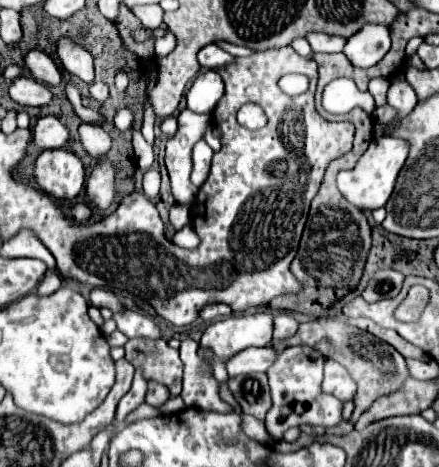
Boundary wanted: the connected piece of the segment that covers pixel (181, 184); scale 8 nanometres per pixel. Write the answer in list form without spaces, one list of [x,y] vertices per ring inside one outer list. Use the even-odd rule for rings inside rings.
[[[190,109],[178,115],[178,133],[166,143],[166,169],[172,181],[172,195],[178,203],[194,203],[198,189],[190,181],[192,147],[204,137],[210,115],[198,115]]]

